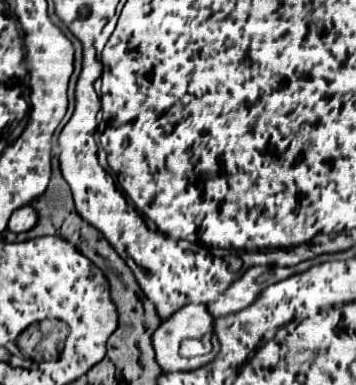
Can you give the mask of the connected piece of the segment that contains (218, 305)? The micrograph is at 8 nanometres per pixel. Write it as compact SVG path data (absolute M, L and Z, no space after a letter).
M312 258L312 260L304 260L304 262L300 262L296 266L290 266L290 268L274 266L274 268L266 268L264 272L262 272L262 266L252 266L250 270L246 270L240 276L240 280L232 282L228 286L228 290L224 294L220 294L214 302L210 302L206 308L214 318L234 314L234 312L250 306L252 298L256 298L260 294L260 290L264 290L266 286L270 286L274 282L280 282L280 280L284 280L284 278L296 274L296 272L304 272L318 262L322 262L322 260Z

